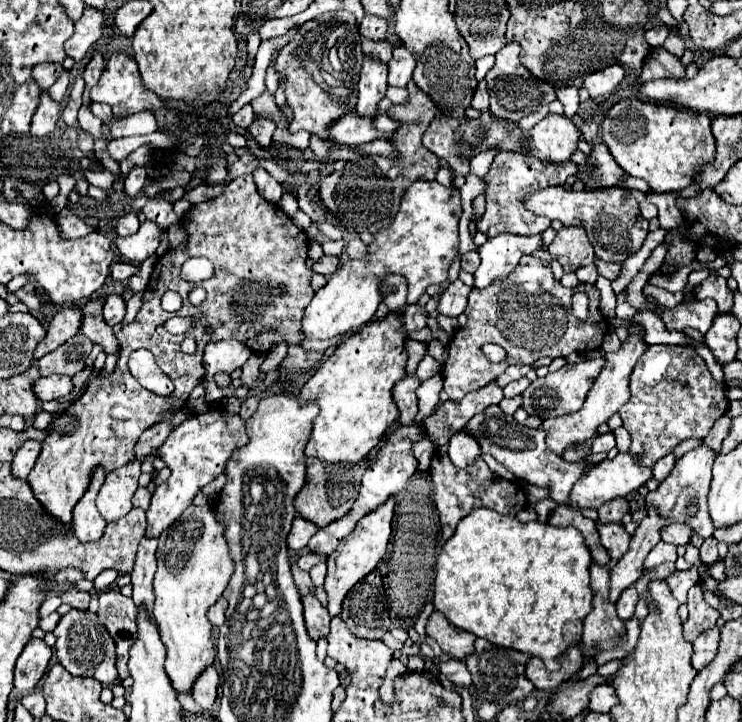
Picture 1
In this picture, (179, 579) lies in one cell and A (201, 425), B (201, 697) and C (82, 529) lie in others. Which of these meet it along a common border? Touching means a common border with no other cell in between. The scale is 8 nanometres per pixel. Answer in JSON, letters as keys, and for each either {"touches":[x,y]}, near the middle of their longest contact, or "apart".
{"A":{"touches":[174,520]},"B":{"touches":[199,674]},"C":"apart"}

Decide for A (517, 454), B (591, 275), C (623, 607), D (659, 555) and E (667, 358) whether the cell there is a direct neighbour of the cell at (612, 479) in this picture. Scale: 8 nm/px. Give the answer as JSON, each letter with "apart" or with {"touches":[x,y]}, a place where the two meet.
{"A":{"touches":[577,481]},"B":"apart","C":"apart","D":"apart","E":{"touches":[638,460]}}

